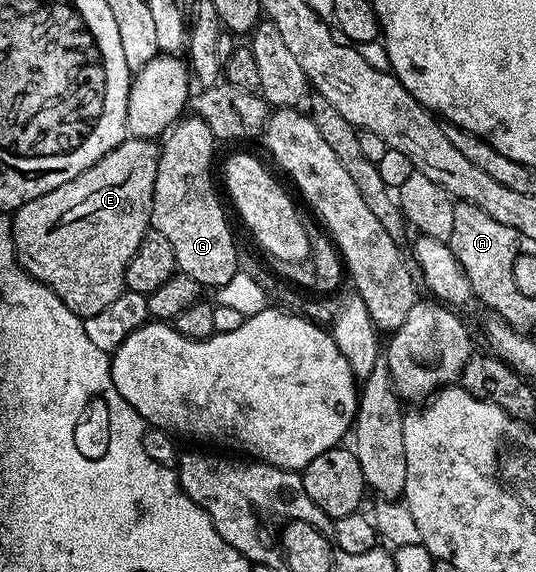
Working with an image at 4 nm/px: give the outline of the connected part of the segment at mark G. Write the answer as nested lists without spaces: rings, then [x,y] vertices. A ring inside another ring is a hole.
[[[194,115],[184,116],[175,122],[159,145],[159,162],[157,163],[157,179],[153,183],[153,199],[151,200],[150,228],[161,231],[165,239],[173,247],[175,268],[178,272],[189,275],[189,279],[197,279],[204,287],[218,287],[229,283],[235,273],[240,272],[239,249],[235,246],[235,237],[231,234],[231,225],[227,222],[227,213],[219,202],[219,193],[215,190],[217,177],[211,174],[211,164],[215,161],[215,145],[217,138],[205,123],[205,119]]]

